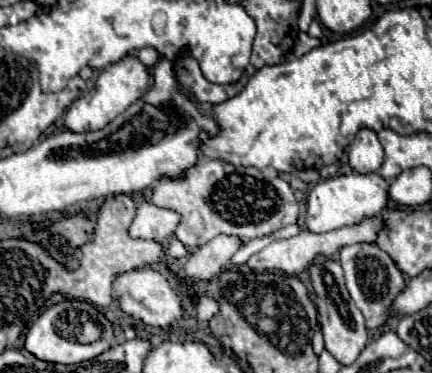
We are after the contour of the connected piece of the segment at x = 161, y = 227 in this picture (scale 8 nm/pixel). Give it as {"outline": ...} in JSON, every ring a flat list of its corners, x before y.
{"outline":[[143,202,137,206,137,216,129,228,129,234,133,238,163,242,175,232,179,220,181,216,177,212,159,208,151,202]]}

